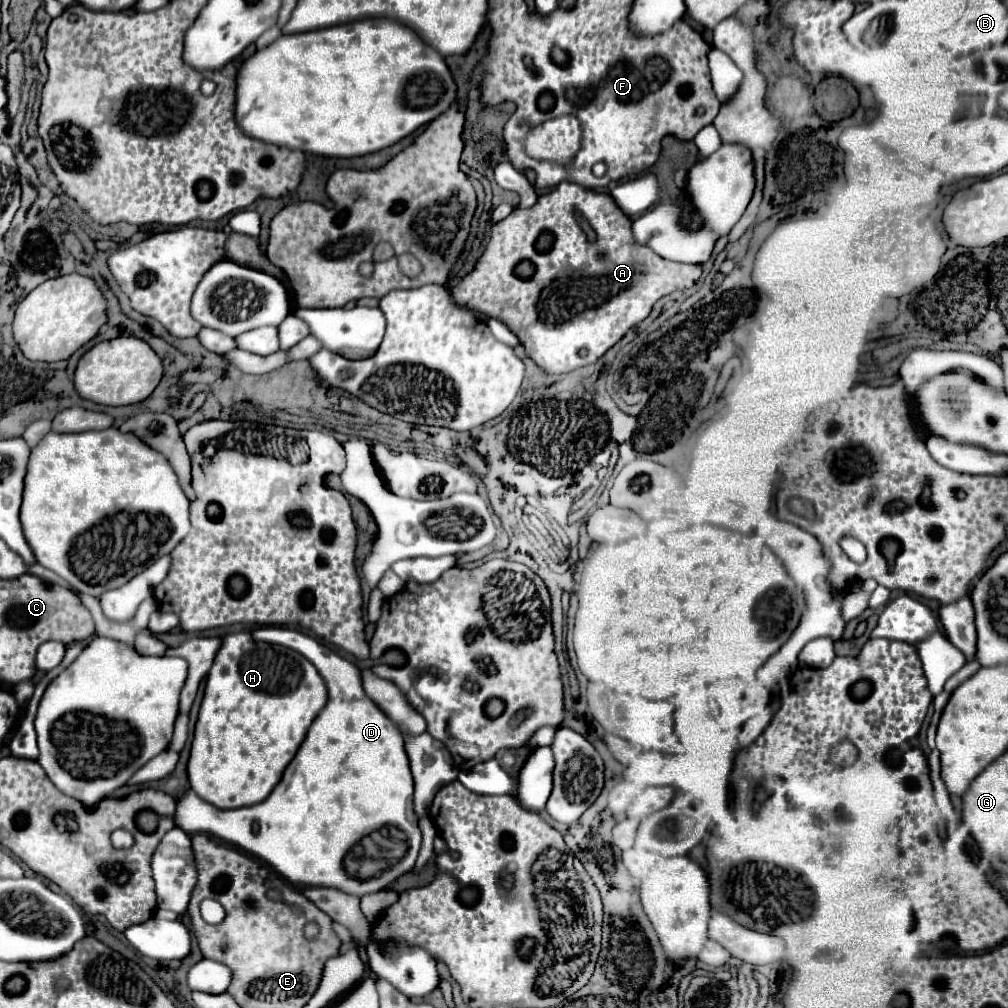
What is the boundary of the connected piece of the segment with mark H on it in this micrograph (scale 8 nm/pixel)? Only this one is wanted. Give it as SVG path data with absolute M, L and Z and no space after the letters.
M232 633L224 637L208 673L204 699L194 727L194 741L188 759L188 781L192 791L218 809L250 807L264 801L296 755L310 723L326 705L326 699L328 695L322 677L300 653L288 647L254 641L250 633Z

